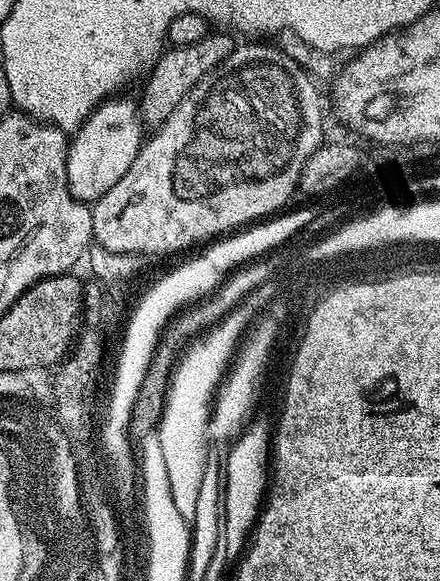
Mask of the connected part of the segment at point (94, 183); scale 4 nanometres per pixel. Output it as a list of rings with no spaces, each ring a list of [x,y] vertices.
[[[109,98],[99,104],[84,119],[83,124],[75,129],[76,137],[74,135],[71,137],[66,158],[66,178],[70,186],[70,194],[74,194],[74,198],[85,202],[94,202],[98,198],[102,198],[102,194],[106,194],[106,190],[110,190],[110,186],[114,186],[114,182],[118,182],[118,178],[122,178],[122,174],[126,174],[126,170],[130,170],[130,162],[134,162],[140,145],[146,139],[146,128],[142,123],[142,112],[137,101],[135,104],[132,100],[120,99]]]

